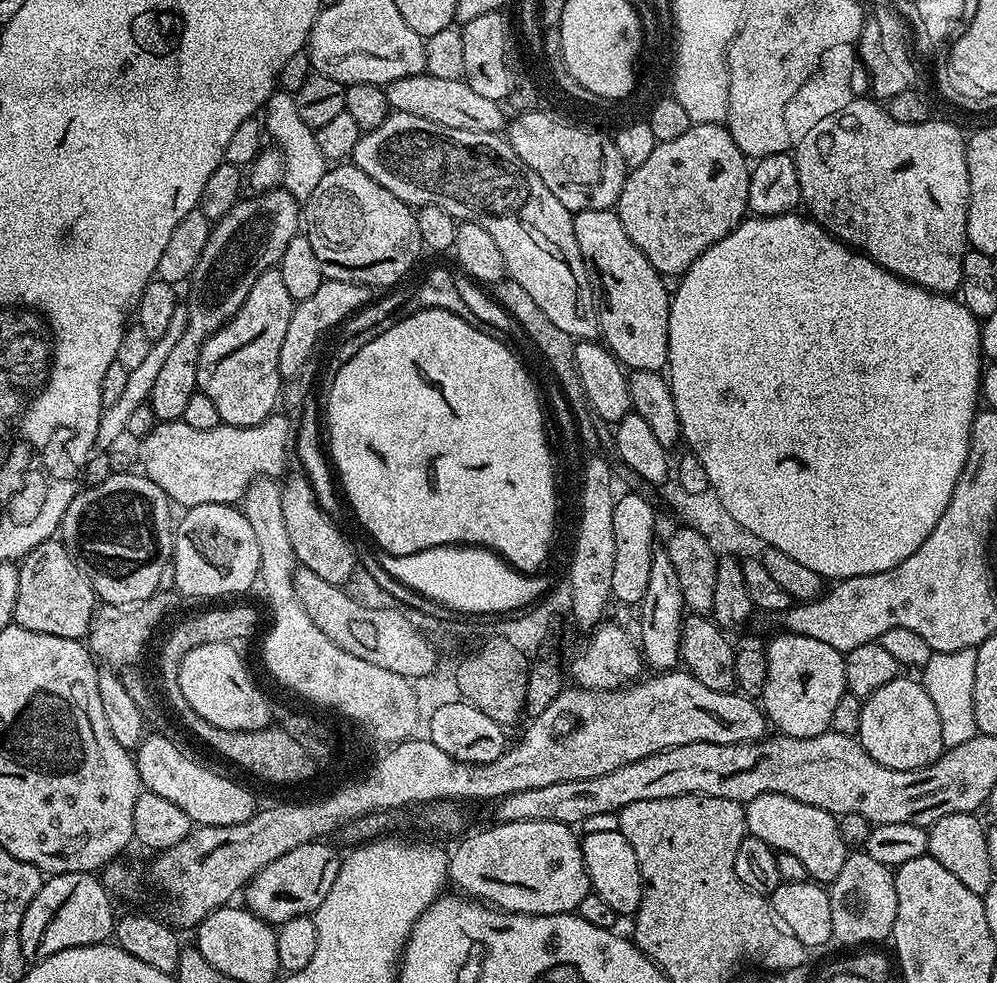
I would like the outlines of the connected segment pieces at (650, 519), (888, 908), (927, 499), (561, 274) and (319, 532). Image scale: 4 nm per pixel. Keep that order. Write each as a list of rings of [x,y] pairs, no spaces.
[[[628,492],[625,496],[617,495],[614,506],[614,579],[611,580],[612,587],[611,599],[621,600],[624,604],[639,605],[641,598],[646,594],[646,586],[650,586],[650,564],[652,553],[657,551],[656,534],[657,509],[652,509],[652,504],[644,496],[639,496],[636,492]]]
[[[867,850],[849,851],[838,878],[830,884],[830,914],[832,935],[844,944],[872,946],[875,940],[887,941],[892,935],[894,918],[898,910],[896,878],[889,865],[870,858]]]
[[[800,215],[745,218],[682,273],[668,306],[666,379],[672,385],[683,443],[688,443],[691,455],[702,462],[709,489],[716,492],[731,518],[757,535],[765,546],[790,554],[790,558],[810,566],[825,581],[839,582],[862,574],[878,574],[898,566],[898,562],[906,562],[930,538],[938,518],[946,514],[970,454],[972,423],[978,411],[976,400],[978,404],[981,399],[981,321],[959,299],[931,292],[887,272],[865,253],[837,240],[815,220]]]
[[[392,112],[377,128],[369,128],[361,135],[358,146],[354,146],[350,160],[358,170],[362,170],[362,174],[370,174],[370,178],[374,178],[374,182],[378,182],[378,186],[390,190],[390,194],[394,194],[394,198],[406,202],[409,206],[425,204],[442,206],[442,210],[455,216],[457,221],[469,220],[482,226],[482,230],[487,230],[490,238],[494,238],[498,250],[502,250],[505,273],[511,280],[518,282],[518,286],[522,286],[522,290],[526,290],[526,294],[530,294],[530,298],[534,298],[535,304],[546,313],[546,318],[550,318],[550,322],[554,322],[554,326],[558,326],[558,330],[566,330],[566,334],[570,334],[577,342],[601,339],[600,309],[594,295],[592,282],[588,279],[588,269],[584,267],[584,259],[578,250],[578,238],[574,238],[573,213],[568,212],[566,206],[562,206],[562,202],[558,202],[558,198],[554,198],[554,194],[550,194],[546,182],[542,182],[542,178],[538,178],[538,174],[534,174],[534,170],[530,170],[530,166],[526,166],[526,162],[522,162],[522,158],[518,158],[518,154],[514,154],[514,150],[508,145],[507,139],[503,135],[494,132],[454,130],[450,126],[442,126],[438,122],[430,122],[426,118],[418,118],[414,114]]]
[[[303,474],[290,476],[283,481],[280,489],[282,518],[286,521],[286,531],[290,534],[290,546],[294,550],[299,567],[314,570],[318,578],[326,578],[326,582],[331,584],[347,585],[346,582],[351,578],[352,571],[355,568],[357,571],[358,556],[356,560],[347,538],[336,529],[337,521],[320,508],[307,477]]]

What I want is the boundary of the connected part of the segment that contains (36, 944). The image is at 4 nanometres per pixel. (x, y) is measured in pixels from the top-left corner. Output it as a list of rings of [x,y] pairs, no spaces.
[[[91,872],[48,876],[22,918],[20,945],[25,961],[45,960],[62,950],[105,943],[114,932],[112,904],[113,897]]]

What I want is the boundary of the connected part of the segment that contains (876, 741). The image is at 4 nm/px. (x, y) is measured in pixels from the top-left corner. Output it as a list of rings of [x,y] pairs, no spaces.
[[[901,674],[886,682],[874,694],[863,697],[860,745],[878,762],[894,770],[925,768],[945,752],[942,742],[942,722],[938,722],[938,709],[930,702],[923,683],[919,679],[907,680]]]

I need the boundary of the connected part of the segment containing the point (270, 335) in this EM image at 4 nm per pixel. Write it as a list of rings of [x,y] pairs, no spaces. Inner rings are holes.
[[[279,267],[266,270],[256,279],[254,286],[250,286],[250,294],[246,294],[246,302],[242,302],[240,309],[202,346],[198,354],[196,386],[199,391],[206,394],[206,398],[212,399],[223,423],[239,428],[258,426],[267,416],[277,411],[276,399],[280,396],[280,383],[282,383],[280,355],[282,342],[286,338],[286,326],[290,326],[293,307],[294,302],[282,282]]]

